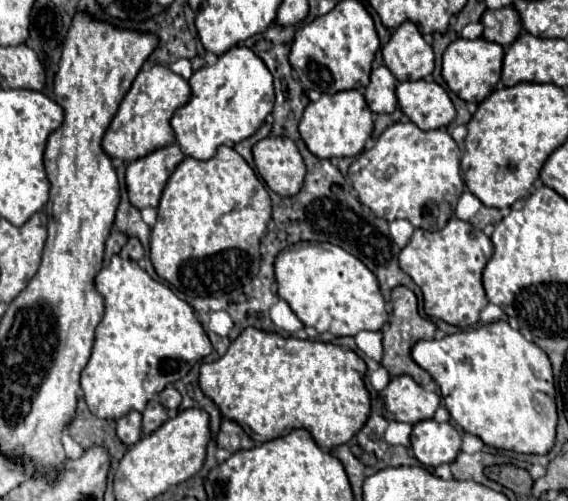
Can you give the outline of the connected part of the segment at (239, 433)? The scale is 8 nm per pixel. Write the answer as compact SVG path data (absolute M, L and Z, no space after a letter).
M225 419L225 421L221 423L221 431L219 431L219 435L217 435L217 445L219 445L221 449L227 449L227 451L235 453L235 451L251 449L255 443L253 443L253 439L251 439L235 421Z

